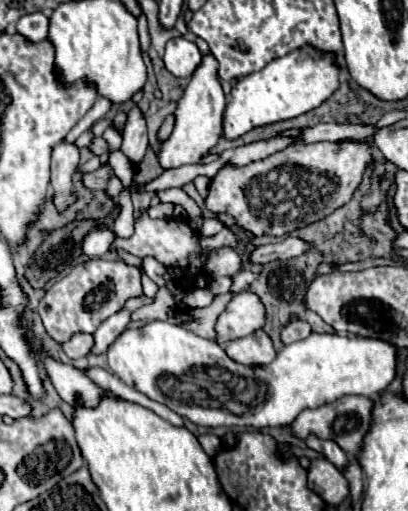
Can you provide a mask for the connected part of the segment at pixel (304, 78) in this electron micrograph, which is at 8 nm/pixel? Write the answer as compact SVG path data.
M311 46L299 48L283 58L271 60L263 70L241 78L233 88L223 114L223 136L237 140L253 128L301 116L325 102L339 88L339 68L333 54L317 52Z

